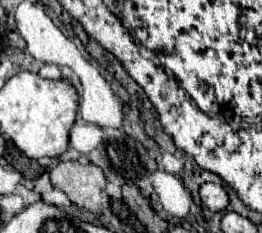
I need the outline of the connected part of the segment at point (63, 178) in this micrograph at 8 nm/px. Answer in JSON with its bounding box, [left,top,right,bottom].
[50,162,110,214]

